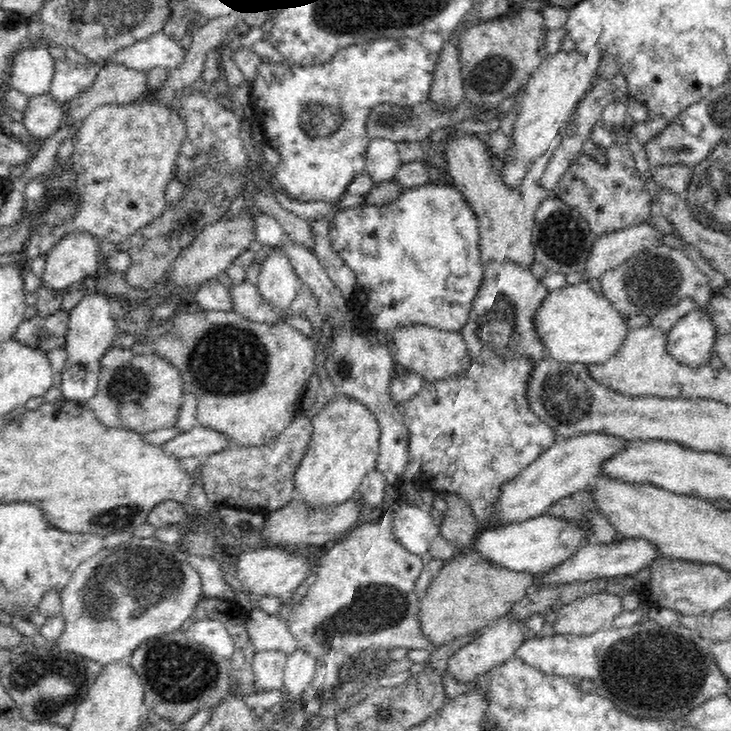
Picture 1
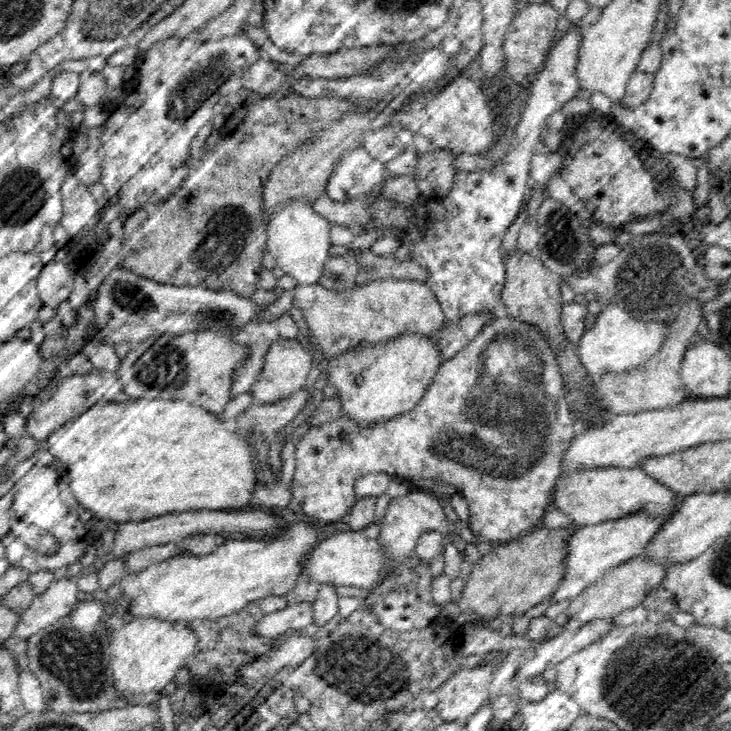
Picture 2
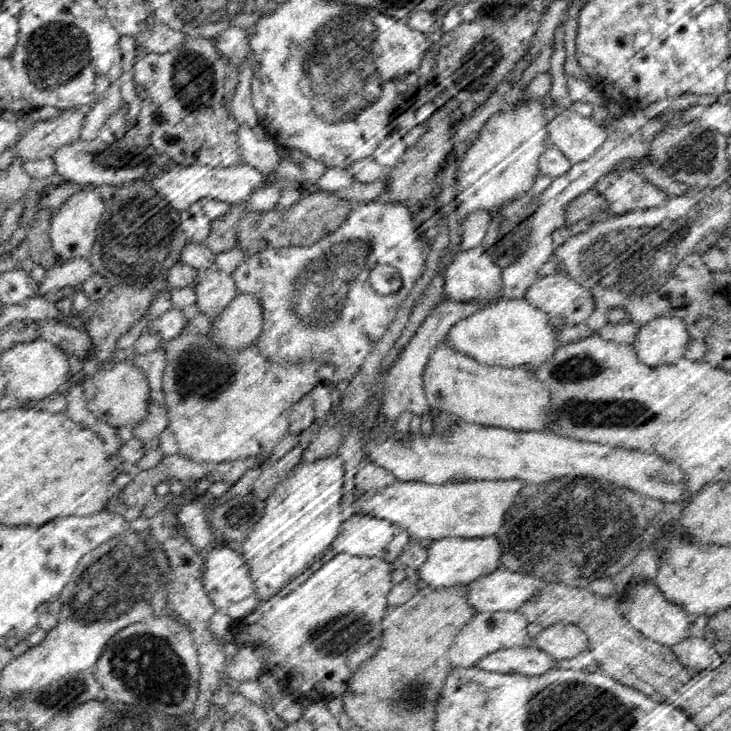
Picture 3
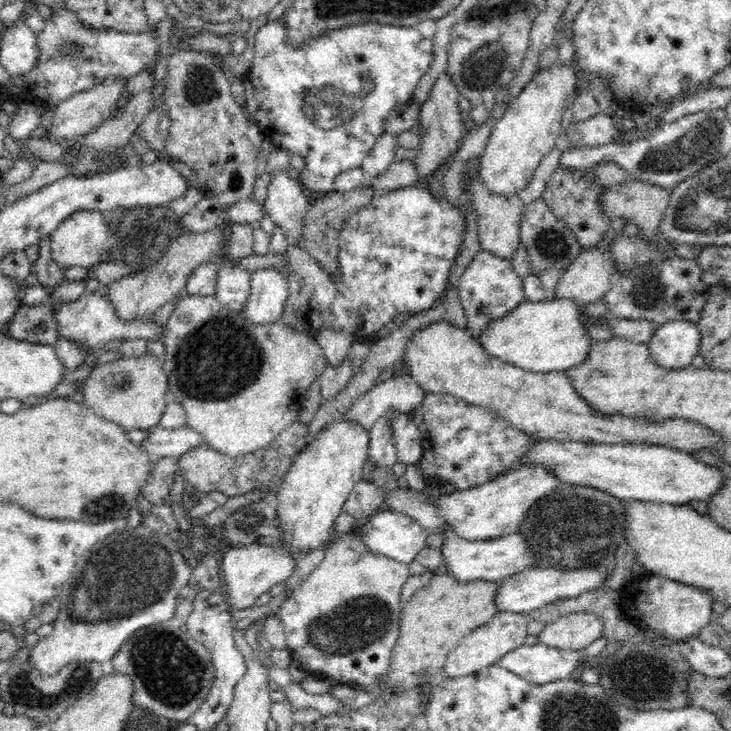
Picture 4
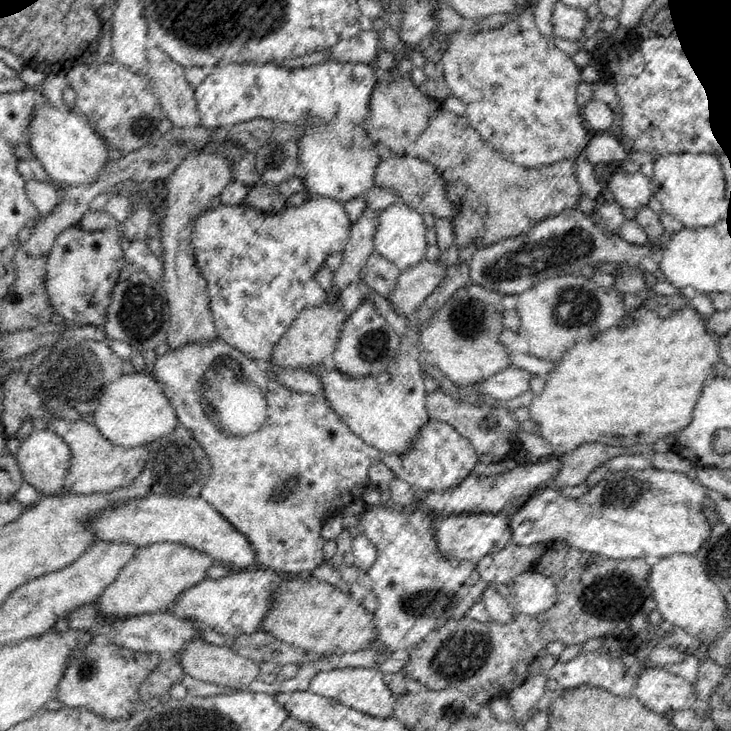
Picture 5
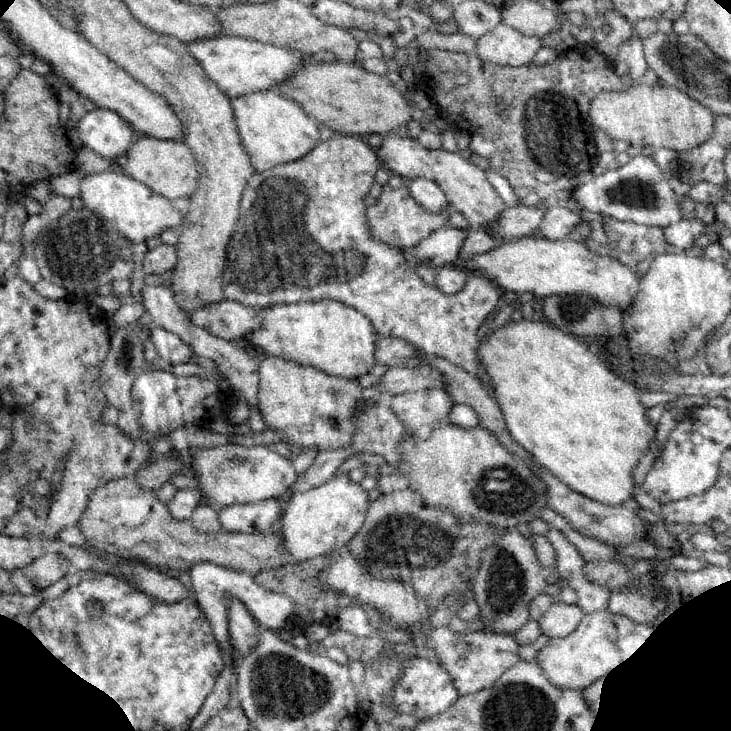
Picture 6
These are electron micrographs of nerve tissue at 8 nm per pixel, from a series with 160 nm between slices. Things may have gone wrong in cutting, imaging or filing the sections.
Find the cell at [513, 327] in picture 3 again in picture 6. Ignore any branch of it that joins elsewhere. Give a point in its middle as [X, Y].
[138, 212]

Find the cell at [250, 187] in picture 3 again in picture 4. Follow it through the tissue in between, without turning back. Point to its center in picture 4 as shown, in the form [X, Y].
[23, 225]

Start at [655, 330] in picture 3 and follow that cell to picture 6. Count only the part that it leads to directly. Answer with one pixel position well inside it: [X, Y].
[100, 130]

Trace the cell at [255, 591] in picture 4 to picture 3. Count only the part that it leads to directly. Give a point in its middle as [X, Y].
[226, 577]

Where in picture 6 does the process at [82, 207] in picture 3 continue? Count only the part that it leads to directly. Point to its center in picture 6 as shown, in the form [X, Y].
[559, 620]

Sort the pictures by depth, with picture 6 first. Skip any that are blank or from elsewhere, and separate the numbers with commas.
6, 2, 5, 1, 4, 3

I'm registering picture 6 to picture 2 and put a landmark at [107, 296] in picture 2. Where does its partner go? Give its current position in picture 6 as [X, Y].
[519, 585]

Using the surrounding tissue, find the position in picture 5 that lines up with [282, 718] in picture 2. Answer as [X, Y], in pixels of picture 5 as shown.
[550, 676]

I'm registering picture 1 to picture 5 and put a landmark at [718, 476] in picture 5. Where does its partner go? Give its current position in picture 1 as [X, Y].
[58, 586]

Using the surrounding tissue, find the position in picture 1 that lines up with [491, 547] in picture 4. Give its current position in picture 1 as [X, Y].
[495, 538]

